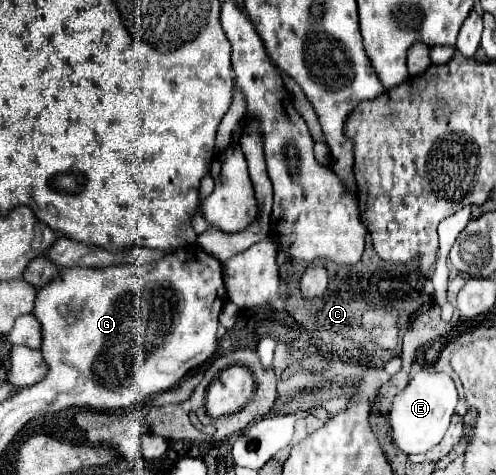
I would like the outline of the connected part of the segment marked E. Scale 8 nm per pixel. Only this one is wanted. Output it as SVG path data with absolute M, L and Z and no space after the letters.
M419 370L411 378L407 388L395 396L393 406L389 410L389 420L391 420L391 432L393 432L395 446L401 452L405 452L407 456L425 454L427 450L431 450L435 444L441 442L443 434L447 432L449 420L455 412L457 402L459 402L459 394L457 394L455 382L449 374Z

